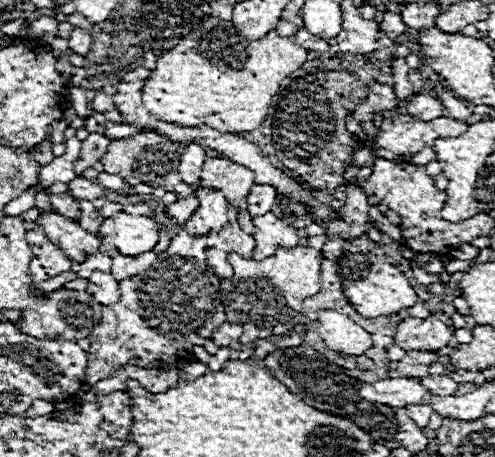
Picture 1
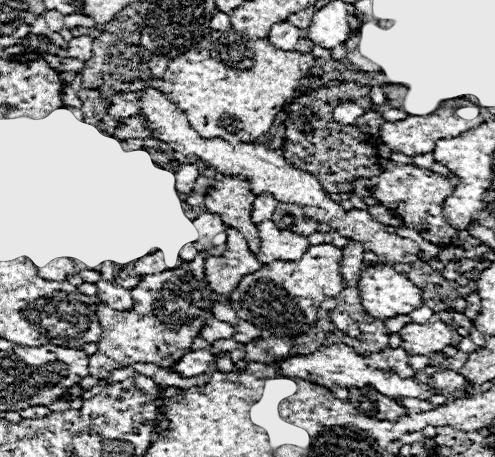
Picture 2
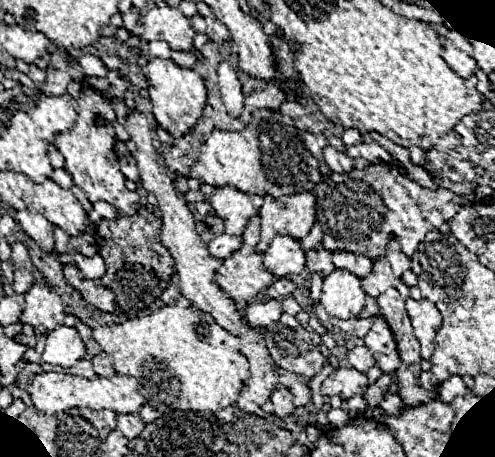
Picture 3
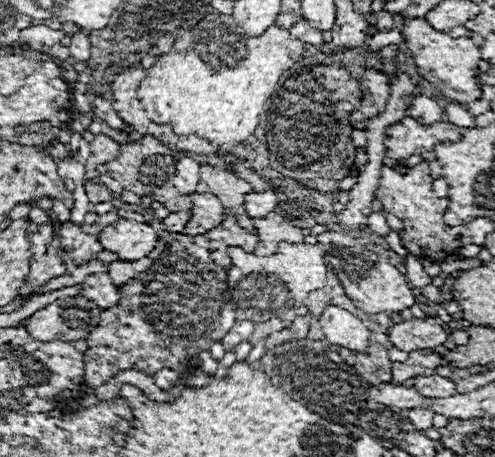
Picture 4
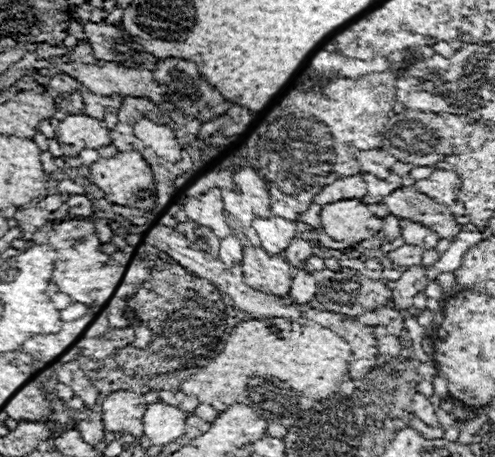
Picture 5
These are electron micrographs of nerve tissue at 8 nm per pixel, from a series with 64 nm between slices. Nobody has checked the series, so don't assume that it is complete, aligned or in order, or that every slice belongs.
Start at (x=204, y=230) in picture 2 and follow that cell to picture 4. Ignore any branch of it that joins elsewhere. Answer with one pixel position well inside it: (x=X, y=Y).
(x=207, y=215)

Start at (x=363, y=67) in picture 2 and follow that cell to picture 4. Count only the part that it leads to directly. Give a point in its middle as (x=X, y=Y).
(x=351, y=30)

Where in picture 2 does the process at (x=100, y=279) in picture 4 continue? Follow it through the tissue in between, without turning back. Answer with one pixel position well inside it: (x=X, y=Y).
(x=119, y=299)

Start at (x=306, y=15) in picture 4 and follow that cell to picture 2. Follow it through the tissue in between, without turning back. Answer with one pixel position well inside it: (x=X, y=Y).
(x=330, y=28)

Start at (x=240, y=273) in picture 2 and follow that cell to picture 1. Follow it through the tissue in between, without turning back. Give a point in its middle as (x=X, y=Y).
(x=233, y=239)

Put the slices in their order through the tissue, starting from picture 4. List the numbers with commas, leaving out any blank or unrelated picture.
4, 1, 5, 3, 2

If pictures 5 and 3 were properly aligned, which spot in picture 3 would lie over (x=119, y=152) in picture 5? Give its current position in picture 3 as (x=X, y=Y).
(x=189, y=70)

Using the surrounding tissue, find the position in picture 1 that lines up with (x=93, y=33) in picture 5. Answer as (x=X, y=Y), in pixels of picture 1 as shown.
(x=408, y=433)

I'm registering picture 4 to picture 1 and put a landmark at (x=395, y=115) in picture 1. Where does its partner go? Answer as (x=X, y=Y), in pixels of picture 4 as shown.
(x=393, y=118)

